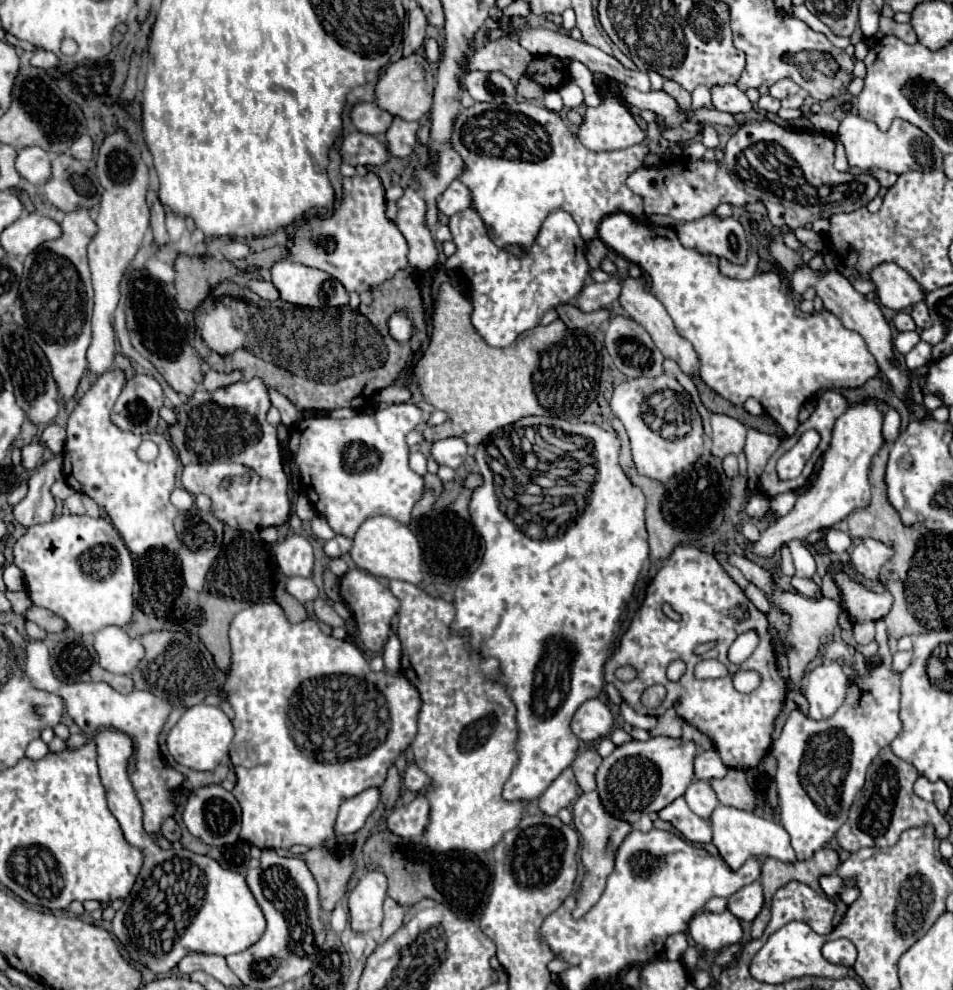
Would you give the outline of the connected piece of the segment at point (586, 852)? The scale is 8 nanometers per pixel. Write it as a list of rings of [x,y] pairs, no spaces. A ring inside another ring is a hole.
[[[589,792],[589,794],[579,796],[579,800],[573,806],[573,822],[575,822],[577,832],[583,838],[583,842],[581,842],[583,876],[581,876],[581,882],[575,888],[577,906],[573,910],[573,918],[581,918],[601,898],[601,894],[605,890],[605,884],[607,884],[607,878],[609,878],[611,870],[615,870],[615,854],[617,854],[619,846],[623,844],[623,840],[627,838],[627,834],[633,830],[633,824],[623,822],[621,818],[615,818],[613,814],[607,814],[607,810],[603,810],[603,804],[599,802],[597,792]]]

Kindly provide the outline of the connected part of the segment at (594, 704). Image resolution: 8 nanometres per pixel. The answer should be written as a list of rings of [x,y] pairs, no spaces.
[[[591,698],[585,704],[581,704],[571,722],[573,734],[583,742],[593,742],[607,736],[611,732],[611,726],[611,710],[597,698]]]

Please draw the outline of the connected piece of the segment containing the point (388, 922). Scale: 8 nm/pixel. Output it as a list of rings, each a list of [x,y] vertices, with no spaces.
[[[385,898],[385,906],[383,906],[385,918],[381,924],[381,938],[377,940],[377,944],[381,946],[383,942],[387,942],[387,938],[391,938],[403,924],[403,916],[405,916],[405,908],[399,906],[395,900]]]

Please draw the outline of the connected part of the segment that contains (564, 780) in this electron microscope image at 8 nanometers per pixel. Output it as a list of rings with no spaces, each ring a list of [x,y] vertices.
[[[567,768],[563,770],[553,782],[551,786],[541,794],[539,798],[539,808],[549,814],[549,816],[555,816],[561,808],[569,806],[575,802],[575,798],[579,796],[577,792],[577,780],[575,780],[575,774],[573,774],[573,768]]]

